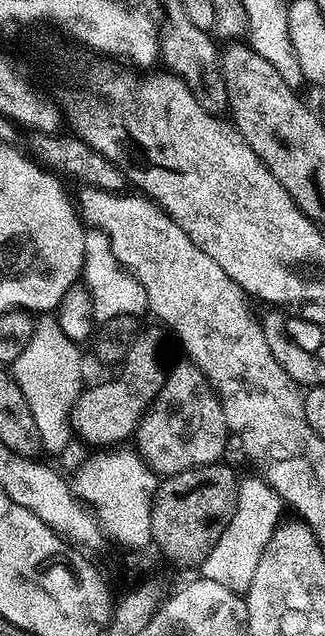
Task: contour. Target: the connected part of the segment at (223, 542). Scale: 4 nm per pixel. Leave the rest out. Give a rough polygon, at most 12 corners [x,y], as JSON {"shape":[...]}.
{"shape":[[260,475],[243,476],[236,510],[199,566],[248,592],[285,508]]}

